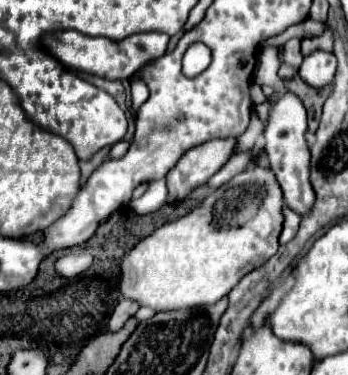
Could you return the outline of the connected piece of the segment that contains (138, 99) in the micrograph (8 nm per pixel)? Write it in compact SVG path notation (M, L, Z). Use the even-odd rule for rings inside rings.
M138 78L132 79L131 96L131 108L137 111L149 97L149 89L142 80L139 80Z

